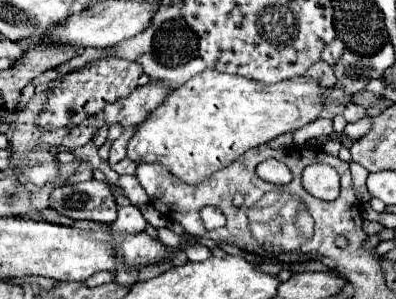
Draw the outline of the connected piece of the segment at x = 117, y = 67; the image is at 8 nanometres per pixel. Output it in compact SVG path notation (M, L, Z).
M117 57L95 59L87 63L83 69L73 71L53 83L43 113L37 119L37 125L43 129L67 127L69 123L79 125L85 117L101 113L107 103L115 103L115 99L123 99L123 95L129 95L129 91L137 87L137 79L141 77L141 73L143 69L135 61L117 59Z

